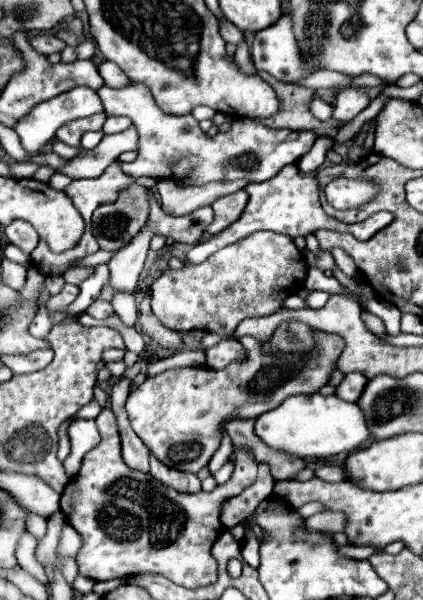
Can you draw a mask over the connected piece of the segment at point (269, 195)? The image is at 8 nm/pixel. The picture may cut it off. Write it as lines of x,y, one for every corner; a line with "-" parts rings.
297,164
285,166
273,180
267,180
261,184
247,184
245,190
249,190
249,204
247,204
247,210
241,214
241,220
237,220
237,224
231,224
229,228
225,228
225,232
219,232
217,236
205,238
203,242
195,244
187,252
187,262
199,264
205,258
209,258
211,254
215,254
217,250
221,250
229,244
235,244
259,230
273,230
273,232
287,234
291,238
297,238
297,236
305,238
323,228
323,230
353,234
357,240
369,240
371,236
375,236
379,230
383,230
387,224
393,222
391,212
375,212
373,216
369,216
367,220
357,222
357,224
345,224
345,222
339,222
339,220
327,216
319,202
319,180
315,176
303,176
299,172

